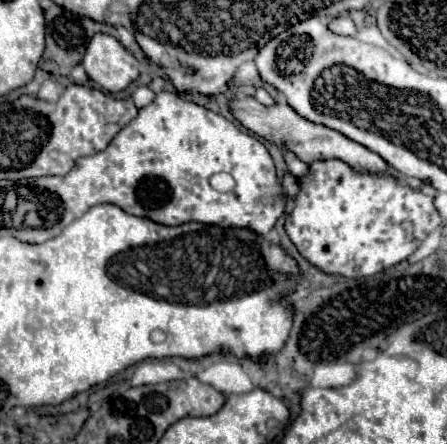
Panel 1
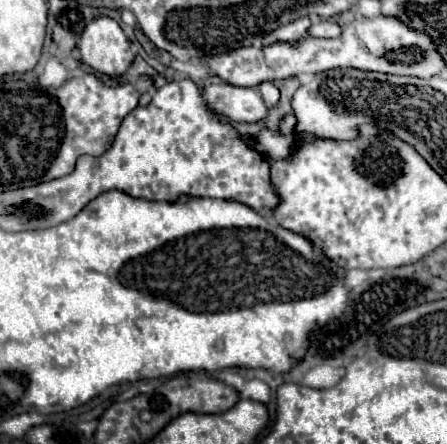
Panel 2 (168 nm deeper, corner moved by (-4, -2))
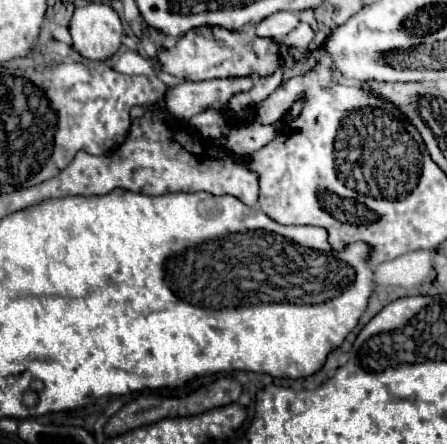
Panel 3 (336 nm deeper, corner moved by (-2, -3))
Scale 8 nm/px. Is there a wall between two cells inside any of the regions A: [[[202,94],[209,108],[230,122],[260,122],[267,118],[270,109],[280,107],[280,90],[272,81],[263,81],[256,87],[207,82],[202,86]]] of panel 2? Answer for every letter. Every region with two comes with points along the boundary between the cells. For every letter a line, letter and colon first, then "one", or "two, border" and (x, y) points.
A: two, border (256, 87), (256, 92), (264, 105), (269, 109)

